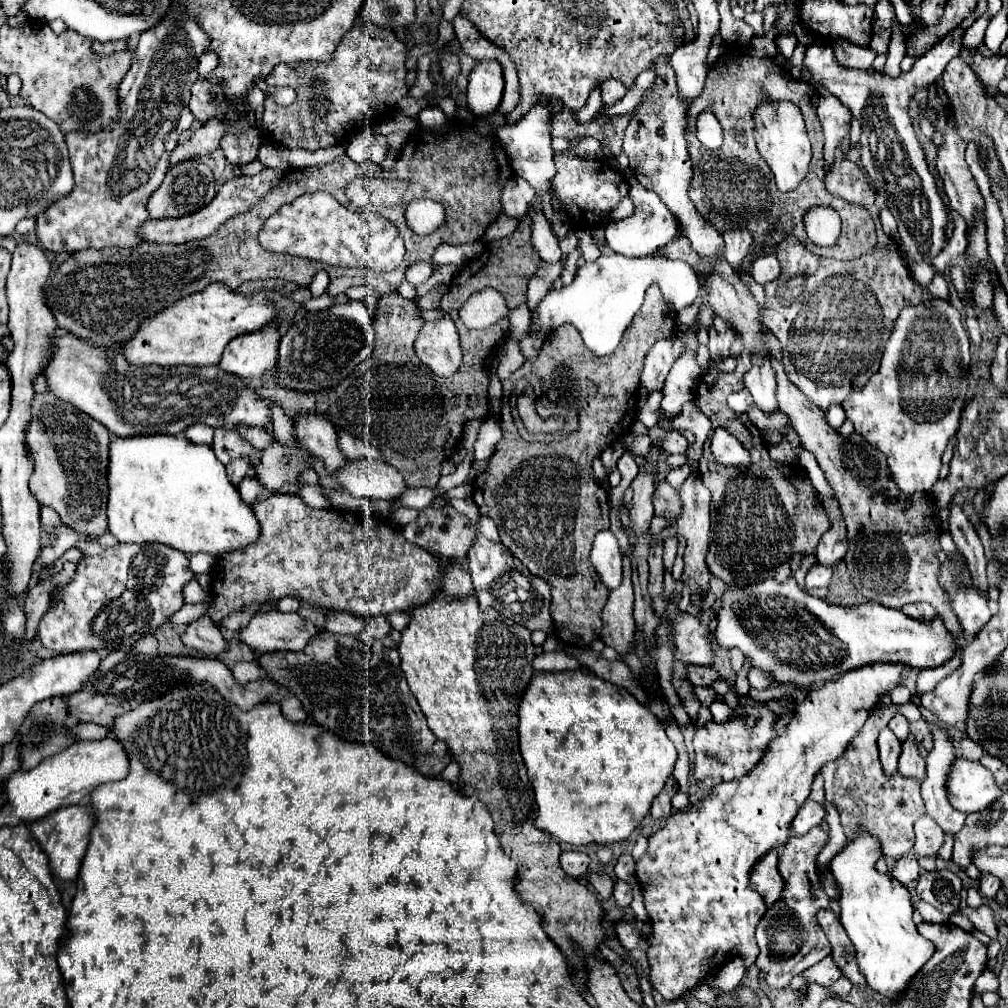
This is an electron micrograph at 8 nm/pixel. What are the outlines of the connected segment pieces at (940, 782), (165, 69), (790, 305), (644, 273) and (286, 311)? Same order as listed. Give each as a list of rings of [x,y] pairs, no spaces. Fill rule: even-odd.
[[[929,722],[929,730],[933,734],[933,748],[927,754],[927,776],[921,784],[921,794],[927,814],[943,828],[943,832],[957,834],[967,816],[955,810],[947,798],[947,774],[957,760],[955,744],[951,736],[935,722]]]
[[[173,2],[169,12],[171,14],[167,14],[159,26],[141,34],[131,70],[125,74],[119,86],[119,118],[111,124],[111,128],[89,136],[79,132],[65,136],[77,186],[67,198],[61,198],[37,216],[37,238],[41,248],[51,252],[75,252],[83,248],[99,250],[111,246],[135,250],[135,246],[143,244],[143,238],[139,238],[139,228],[149,220],[147,200],[165,178],[169,158],[177,148],[179,136],[189,130],[191,122],[195,120],[189,112],[191,86],[199,78],[199,56],[205,52],[209,42],[207,34],[203,34],[195,20],[183,18],[177,2]]]
[[[837,156],[837,160],[833,162],[831,170],[825,176],[825,188],[833,196],[839,196],[845,202],[849,200],[851,204],[859,204],[867,208],[869,214],[873,214],[873,220],[877,226],[875,248],[867,256],[863,254],[861,258],[835,260],[835,258],[825,258],[825,256],[809,252],[807,246],[803,246],[803,242],[799,242],[799,238],[795,236],[783,238],[783,242],[779,244],[779,250],[775,252],[783,270],[777,280],[765,284],[765,306],[761,310],[763,324],[771,328],[771,332],[779,338],[783,346],[785,374],[805,396],[809,396],[823,410],[827,410],[831,404],[841,404],[851,392],[867,384],[867,378],[871,378],[879,370],[885,342],[891,336],[899,310],[903,310],[907,302],[909,306],[915,306],[921,302],[921,288],[913,280],[907,262],[903,260],[895,242],[881,232],[875,194],[865,174],[861,172],[861,168],[855,162],[843,156]]]
[[[609,254],[601,256],[593,264],[581,262],[575,280],[569,286],[561,290],[551,290],[543,298],[537,308],[537,320],[531,324],[531,334],[537,332],[541,338],[545,338],[547,332],[569,322],[581,332],[585,346],[595,356],[607,356],[617,348],[625,328],[641,306],[641,296],[651,284],[657,284],[661,288],[667,304],[677,312],[685,306],[691,306],[699,294],[699,276],[683,260],[673,260],[657,254],[643,258]]]
[[[211,284],[201,292],[189,294],[187,298],[181,298],[177,304],[161,310],[159,314],[153,314],[151,318],[145,318],[139,324],[139,330],[125,342],[119,344],[119,354],[125,356],[127,362],[141,366],[141,364],[159,364],[159,366],[179,366],[179,364],[187,364],[187,366],[209,366],[209,364],[217,364],[223,348],[227,346],[227,342],[239,334],[245,332],[253,332],[263,328],[265,324],[271,322],[291,322],[297,314],[297,310],[301,310],[301,304],[279,296],[277,292],[259,292],[259,294],[251,294],[251,296],[239,296],[235,292],[229,292],[227,286],[223,284]]]

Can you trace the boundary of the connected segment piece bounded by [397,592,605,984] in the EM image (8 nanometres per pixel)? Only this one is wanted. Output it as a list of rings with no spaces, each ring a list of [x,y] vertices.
[[[443,592],[435,594],[429,602],[411,606],[405,610],[409,614],[407,638],[401,638],[397,650],[401,656],[401,670],[407,678],[407,684],[417,698],[431,732],[447,744],[451,758],[461,766],[461,776],[457,786],[465,796],[479,798],[485,806],[491,806],[491,816],[497,824],[497,836],[503,852],[519,862],[515,890],[523,902],[533,906],[537,914],[543,918],[543,930],[551,940],[563,950],[569,964],[577,970],[577,978],[583,984],[583,962],[573,952],[571,942],[581,942],[587,954],[595,954],[599,942],[605,938],[601,930],[601,906],[593,892],[581,882],[567,876],[559,866],[561,846],[551,840],[551,836],[533,824],[535,816],[535,800],[531,782],[527,778],[527,768],[519,752],[519,706],[523,692],[527,690],[533,678],[533,642],[531,632],[523,626],[503,620],[495,610],[481,610],[477,604],[477,596],[471,592],[465,598],[451,598]]]

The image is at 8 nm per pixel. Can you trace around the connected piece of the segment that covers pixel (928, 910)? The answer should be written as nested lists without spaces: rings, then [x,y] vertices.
[[[922,900],[913,903],[915,910],[918,910],[922,915],[924,921],[929,923],[943,923],[948,921],[948,917],[939,912],[935,907],[931,906]]]

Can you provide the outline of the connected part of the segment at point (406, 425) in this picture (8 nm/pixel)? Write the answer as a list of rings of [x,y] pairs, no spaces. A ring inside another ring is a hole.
[[[391,292],[377,304],[373,318],[375,348],[371,358],[363,362],[367,364],[365,370],[355,372],[331,390],[315,394],[303,394],[283,386],[255,386],[255,390],[267,402],[279,402],[291,418],[301,410],[321,412],[335,426],[345,428],[349,434],[375,446],[385,460],[403,474],[411,488],[435,488],[441,462],[453,454],[463,434],[463,424],[489,414],[489,404],[481,406],[483,398],[487,398],[489,384],[487,358],[509,332],[509,324],[497,322],[485,330],[467,330],[463,324],[457,324],[463,346],[463,364],[455,376],[439,378],[431,374],[413,352],[415,336],[423,324],[421,314],[423,310],[417,302],[405,300],[399,292]]]

